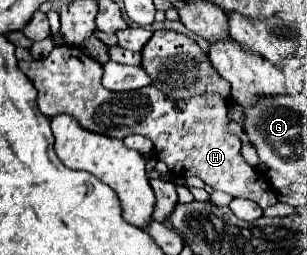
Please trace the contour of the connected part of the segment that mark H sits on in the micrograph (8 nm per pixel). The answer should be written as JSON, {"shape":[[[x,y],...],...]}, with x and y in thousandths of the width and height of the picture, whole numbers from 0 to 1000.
{"shape":[[[182,180],[150,227],[104,235],[104,243],[59,243],[59,267],[104,314],[111,345],[124,353],[124,424],[143,455],[182,455],[182,447],[235,447],[274,502],[365,533],[365,541],[410,541],[417,525],[463,525],[482,533],[502,565],[502,604],[515,627],[528,627],[554,675],[586,690],[645,690],[671,722],[684,722],[697,745],[723,745],[762,776],[801,776],[834,792],[847,816],[873,816],[906,792],[893,737],[873,722],[866,690],[847,682],[834,659],[821,659],[782,604],[782,549],[723,502],[743,486],[743,416],[736,392],[704,369],[671,369],[619,392],[554,392],[541,369],[508,353],[502,337],[476,337],[463,353],[430,361],[352,361],[332,345],[332,259],[287,212],[274,212],[254,180]]]}

